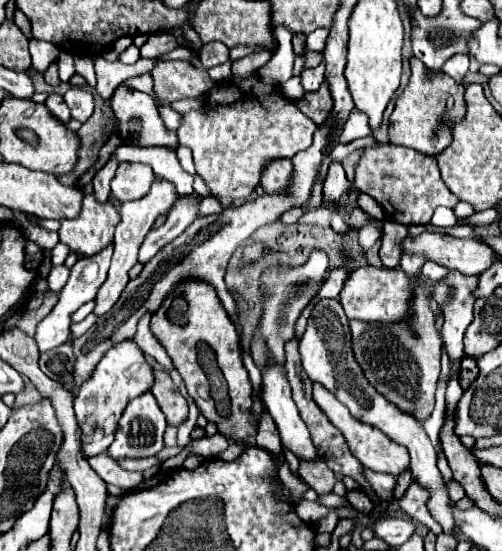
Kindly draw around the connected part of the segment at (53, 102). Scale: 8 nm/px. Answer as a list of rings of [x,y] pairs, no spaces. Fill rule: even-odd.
[[[51,93],[45,101],[47,109],[51,111],[51,115],[55,115],[59,121],[63,123],[69,123],[71,121],[71,111],[67,107],[67,103],[63,101],[63,95],[57,95],[57,93]]]

